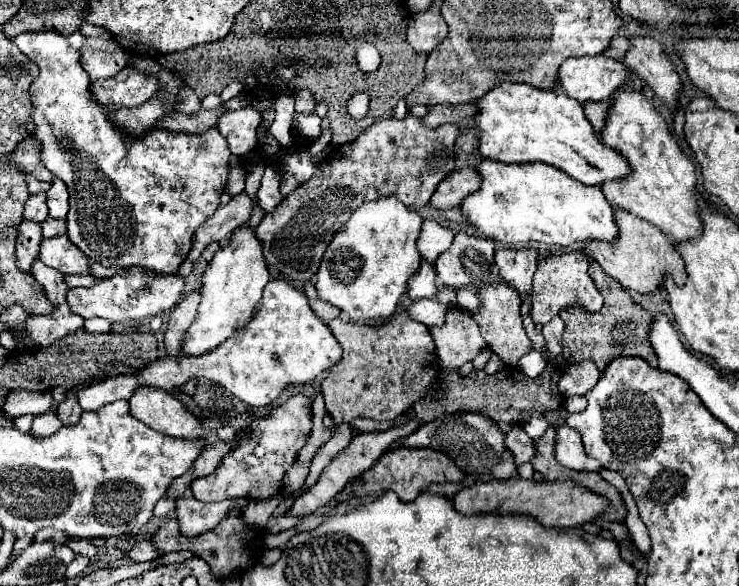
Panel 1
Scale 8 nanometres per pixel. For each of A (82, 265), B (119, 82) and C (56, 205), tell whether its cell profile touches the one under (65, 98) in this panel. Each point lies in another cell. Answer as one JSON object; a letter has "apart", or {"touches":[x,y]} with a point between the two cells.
{"A":{"touches":[78,247]},"B":{"touches":[96,100]},"C":{"touches":[67,192]}}

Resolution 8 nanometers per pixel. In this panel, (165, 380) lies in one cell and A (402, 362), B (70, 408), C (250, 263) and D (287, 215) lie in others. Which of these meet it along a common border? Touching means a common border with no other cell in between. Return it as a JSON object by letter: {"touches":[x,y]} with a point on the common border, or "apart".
{"A":{"touches":[339,346]},"B":{"touches":[77,400]},"C":{"touches":[238,330]},"D":{"touches":[282,277]}}

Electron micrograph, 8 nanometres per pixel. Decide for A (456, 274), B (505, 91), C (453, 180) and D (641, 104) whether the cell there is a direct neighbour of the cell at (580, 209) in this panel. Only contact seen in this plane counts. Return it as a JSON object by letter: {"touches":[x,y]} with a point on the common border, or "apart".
{"A":{"touches":[487,237]},"B":{"touches":[545,164]},"C":{"touches":[476,190]},"D":{"touches":[605,197]}}

